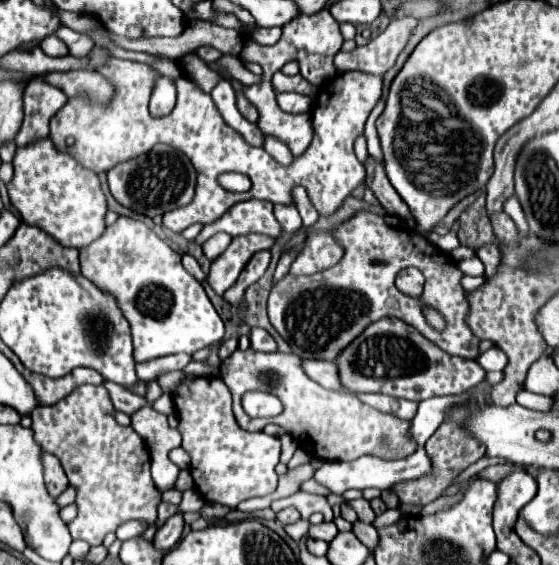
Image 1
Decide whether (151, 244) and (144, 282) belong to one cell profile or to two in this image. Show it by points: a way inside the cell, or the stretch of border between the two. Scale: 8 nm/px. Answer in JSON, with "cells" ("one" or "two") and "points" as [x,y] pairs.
{"cells":"one","points":[[151,263]]}

